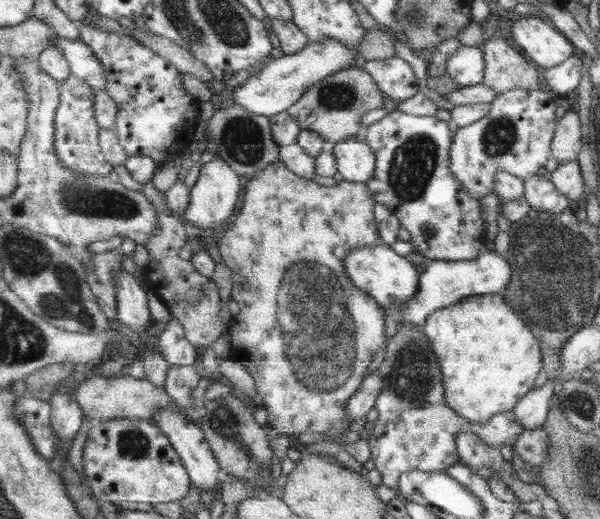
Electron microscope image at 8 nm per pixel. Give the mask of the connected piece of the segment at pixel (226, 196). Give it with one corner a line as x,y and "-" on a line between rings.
221,157
215,158
203,165
203,168
200,170
200,176
193,186
193,192
191,192
190,204
183,214
191,231
197,233
201,229
221,229
223,223
227,223
227,219
237,209
237,203
239,203
239,198
243,193
241,188
242,178

